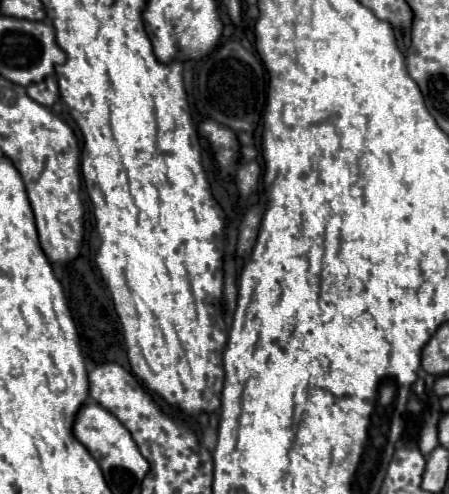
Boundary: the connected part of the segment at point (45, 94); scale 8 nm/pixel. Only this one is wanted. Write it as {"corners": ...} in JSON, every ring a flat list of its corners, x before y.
{"corners":[[47,76,39,84,29,84,25,90,27,90,27,96,41,106,51,106,59,98,59,88,57,88,55,76]]}

